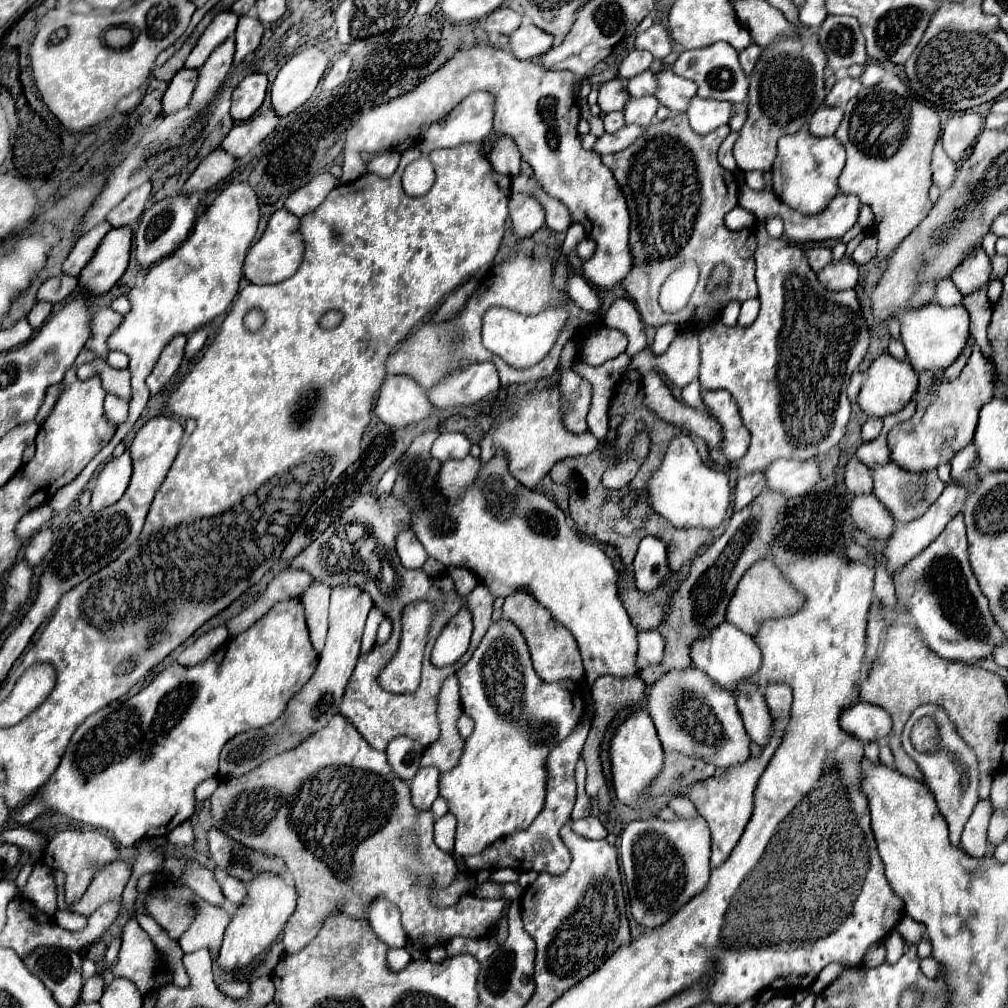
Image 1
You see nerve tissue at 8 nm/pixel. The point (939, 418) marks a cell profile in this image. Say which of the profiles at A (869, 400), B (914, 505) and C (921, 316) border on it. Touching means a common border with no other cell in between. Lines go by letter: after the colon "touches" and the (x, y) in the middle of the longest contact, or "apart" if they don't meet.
A: touches (917, 386)
B: touches (911, 472)
C: touches (929, 371)

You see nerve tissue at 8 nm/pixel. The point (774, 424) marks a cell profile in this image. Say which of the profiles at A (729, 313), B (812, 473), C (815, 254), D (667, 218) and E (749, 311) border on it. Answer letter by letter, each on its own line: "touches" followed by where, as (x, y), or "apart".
A: touches (725, 324)
B: touches (788, 459)
C: touches (809, 263)
D: touches (754, 261)
E: touches (757, 315)

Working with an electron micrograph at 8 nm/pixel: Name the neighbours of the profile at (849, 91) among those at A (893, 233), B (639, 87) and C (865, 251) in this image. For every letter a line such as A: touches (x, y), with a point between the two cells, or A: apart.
A: touches (852, 98)
B: apart
C: apart

